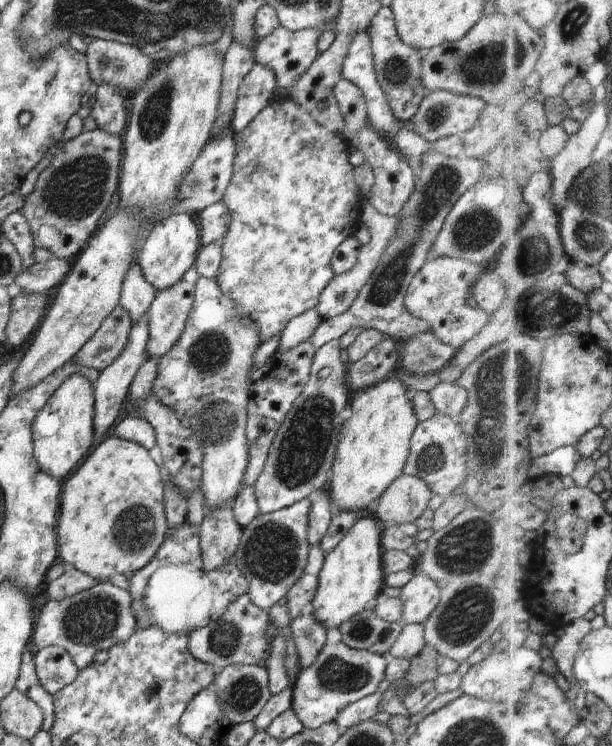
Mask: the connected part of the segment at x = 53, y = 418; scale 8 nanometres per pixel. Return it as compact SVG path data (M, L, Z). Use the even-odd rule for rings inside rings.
M72 373L62 384L54 390L47 398L47 403L38 411L32 423L32 432L34 439L34 454L38 461L39 467L44 473L56 477L66 479L70 472L74 472L74 468L84 460L84 457L90 452L90 446L94 442L93 418L94 397L93 385L88 382L85 376L80 373Z

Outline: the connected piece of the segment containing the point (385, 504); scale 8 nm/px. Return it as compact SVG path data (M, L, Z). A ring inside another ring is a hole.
M402 474L374 502L372 512L387 525L415 522L433 496L423 480Z

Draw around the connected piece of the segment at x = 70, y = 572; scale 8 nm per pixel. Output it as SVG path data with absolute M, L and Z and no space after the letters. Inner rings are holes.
M66 566L64 574L56 580L45 583L42 588L52 601L61 601L70 598L79 592L86 592L98 584L98 580L80 572L74 566Z

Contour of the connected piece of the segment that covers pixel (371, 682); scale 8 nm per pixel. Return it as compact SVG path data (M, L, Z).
M342 642L325 644L316 660L297 676L293 684L291 709L306 729L336 722L337 714L349 704L378 691L385 675L388 656L350 648Z

